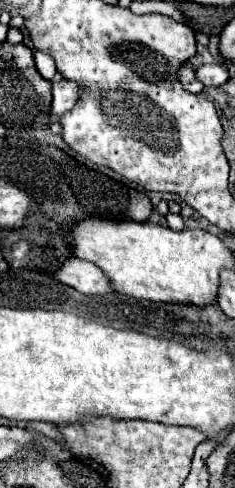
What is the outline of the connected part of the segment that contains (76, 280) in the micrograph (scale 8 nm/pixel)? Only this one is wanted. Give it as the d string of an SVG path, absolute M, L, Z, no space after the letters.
M80 258L68 260L68 264L64 264L64 268L60 268L60 272L56 272L54 278L58 278L62 284L72 286L78 292L90 294L90 296L116 292L110 278L100 268L96 268L88 260L80 260Z

